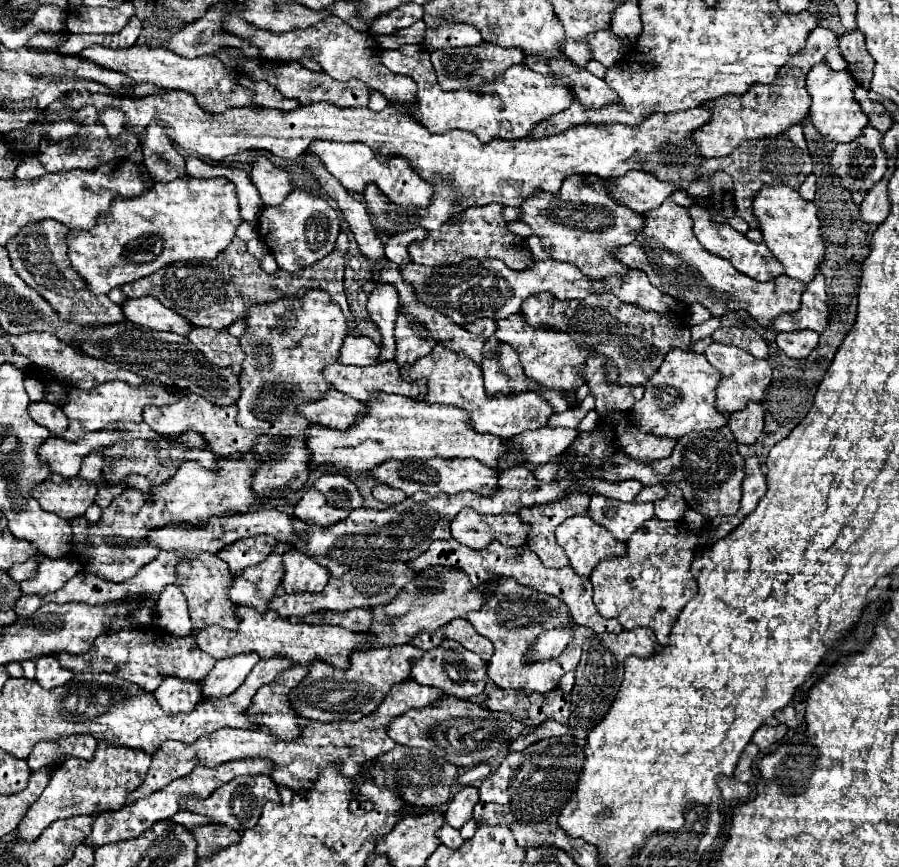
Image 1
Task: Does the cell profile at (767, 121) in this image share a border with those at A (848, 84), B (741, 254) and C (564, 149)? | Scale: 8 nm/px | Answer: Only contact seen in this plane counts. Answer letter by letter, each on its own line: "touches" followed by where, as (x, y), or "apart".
A: touches (807, 75)
B: apart
C: touches (698, 128)

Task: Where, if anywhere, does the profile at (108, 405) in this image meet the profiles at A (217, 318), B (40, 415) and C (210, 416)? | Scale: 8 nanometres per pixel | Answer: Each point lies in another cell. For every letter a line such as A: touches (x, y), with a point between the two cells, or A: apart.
A: apart
B: touches (67, 418)
C: touches (159, 405)

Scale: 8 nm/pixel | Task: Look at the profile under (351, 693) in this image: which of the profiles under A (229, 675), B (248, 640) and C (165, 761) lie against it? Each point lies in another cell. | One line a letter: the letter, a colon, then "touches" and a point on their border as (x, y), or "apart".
A: apart
B: touches (335, 666)
C: touches (364, 716)

